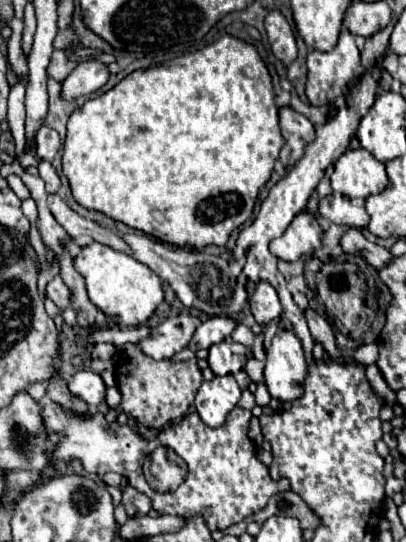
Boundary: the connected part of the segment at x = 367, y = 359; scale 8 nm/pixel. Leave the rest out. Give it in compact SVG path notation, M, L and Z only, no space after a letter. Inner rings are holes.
M371 342L371 344L359 346L359 348L353 352L353 360L355 360L355 362L361 362L363 366L375 364L375 360L377 360L377 344Z

